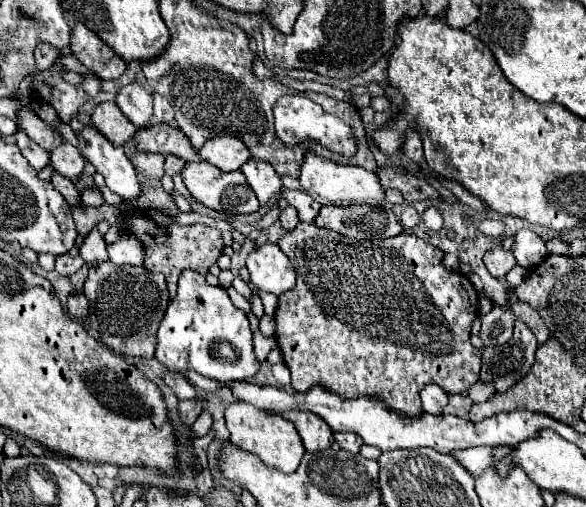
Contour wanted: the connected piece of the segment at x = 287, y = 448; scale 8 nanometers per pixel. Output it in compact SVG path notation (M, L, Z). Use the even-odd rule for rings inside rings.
M231 403L225 409L225 423L231 433L231 441L241 449L257 455L265 465L271 465L283 473L295 473L295 469L299 467L305 447L301 443L297 429L285 417L255 409L247 403Z

